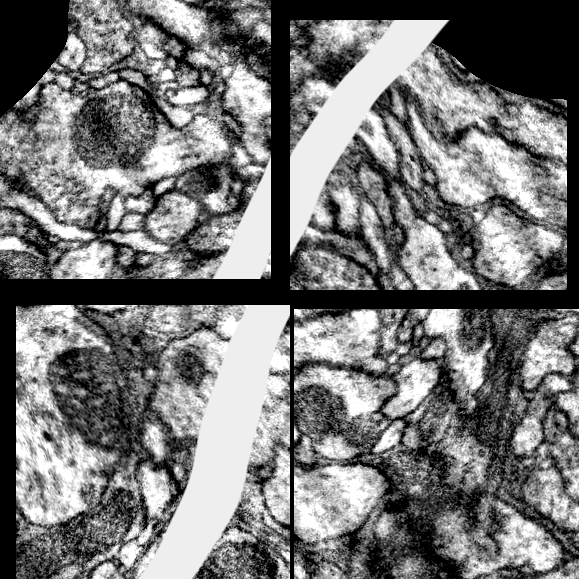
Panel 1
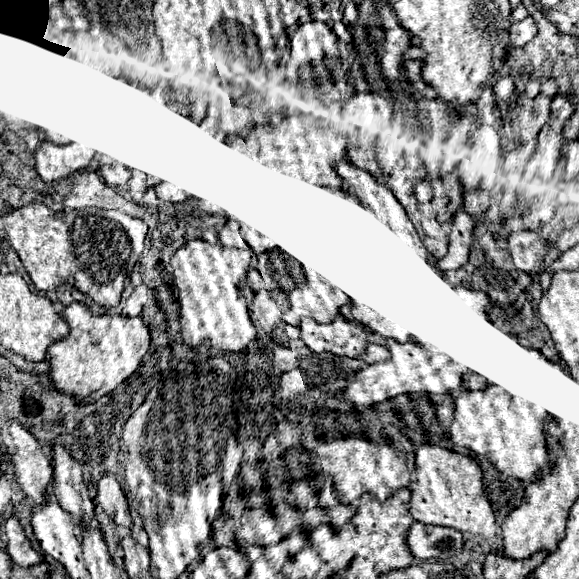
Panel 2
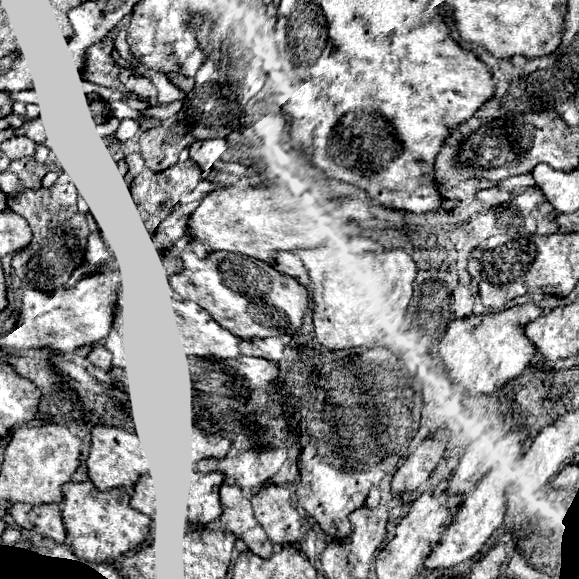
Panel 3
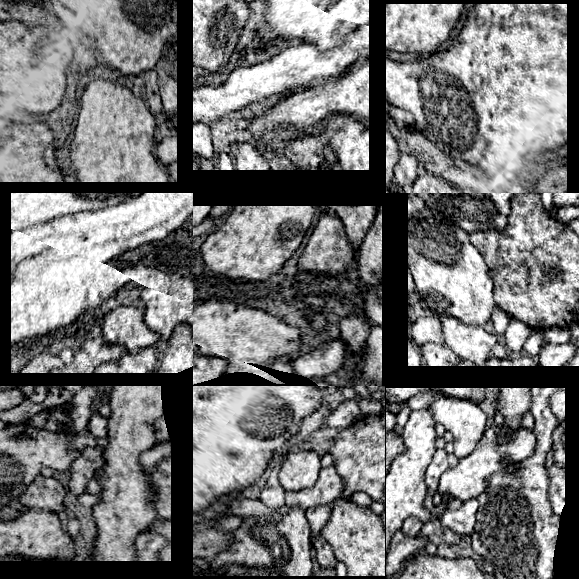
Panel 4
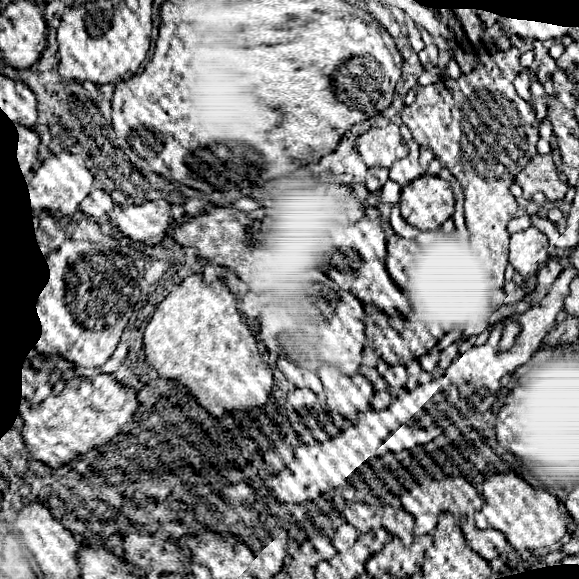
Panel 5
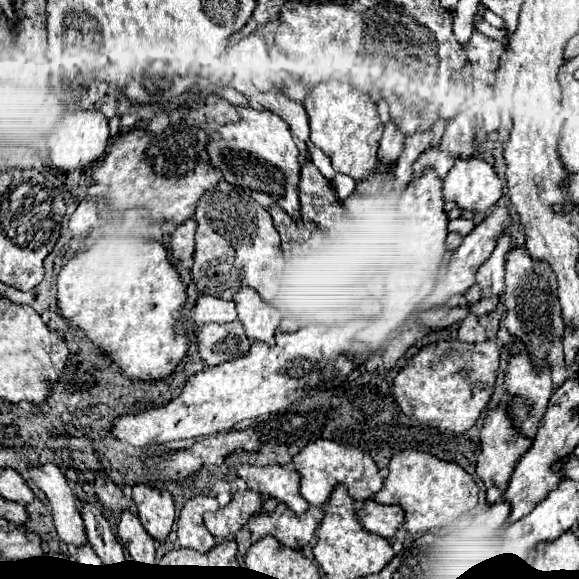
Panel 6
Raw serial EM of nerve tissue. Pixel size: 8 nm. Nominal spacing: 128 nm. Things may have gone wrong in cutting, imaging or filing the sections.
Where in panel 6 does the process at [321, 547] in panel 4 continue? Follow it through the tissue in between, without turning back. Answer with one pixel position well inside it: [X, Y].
[297, 121]

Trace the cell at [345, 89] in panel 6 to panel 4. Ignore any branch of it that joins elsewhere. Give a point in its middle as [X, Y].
[358, 537]

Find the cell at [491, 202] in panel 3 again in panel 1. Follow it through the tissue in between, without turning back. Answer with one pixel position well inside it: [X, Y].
[129, 553]

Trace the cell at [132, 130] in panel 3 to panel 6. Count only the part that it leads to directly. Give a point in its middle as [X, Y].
[470, 182]

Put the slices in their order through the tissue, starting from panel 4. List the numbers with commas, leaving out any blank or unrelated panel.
4, 6, 5, 1, 2, 3

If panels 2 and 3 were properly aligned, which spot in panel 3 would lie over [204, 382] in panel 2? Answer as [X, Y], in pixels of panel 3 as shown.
[360, 383]

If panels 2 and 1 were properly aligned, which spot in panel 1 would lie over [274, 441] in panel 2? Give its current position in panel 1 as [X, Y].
[454, 436]

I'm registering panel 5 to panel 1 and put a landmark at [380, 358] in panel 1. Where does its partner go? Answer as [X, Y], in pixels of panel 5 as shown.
[387, 344]

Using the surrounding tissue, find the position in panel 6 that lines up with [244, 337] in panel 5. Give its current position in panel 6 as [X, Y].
[179, 275]

